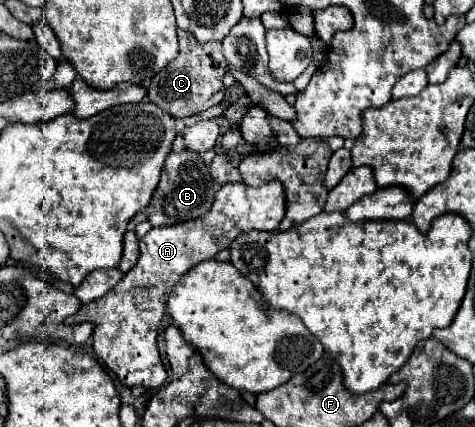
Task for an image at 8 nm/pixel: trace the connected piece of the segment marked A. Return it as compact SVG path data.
M272 180L260 188L250 188L246 184L224 184L216 192L210 212L202 218L164 228L152 228L144 238L140 238L138 264L114 286L114 290L90 304L84 304L64 324L94 324L94 352L126 388L160 388L166 382L168 374L158 354L156 336L166 310L166 300L174 284L196 264L214 258L220 250L230 248L236 236L250 230L276 232L284 218L284 212L286 198L280 182Z

